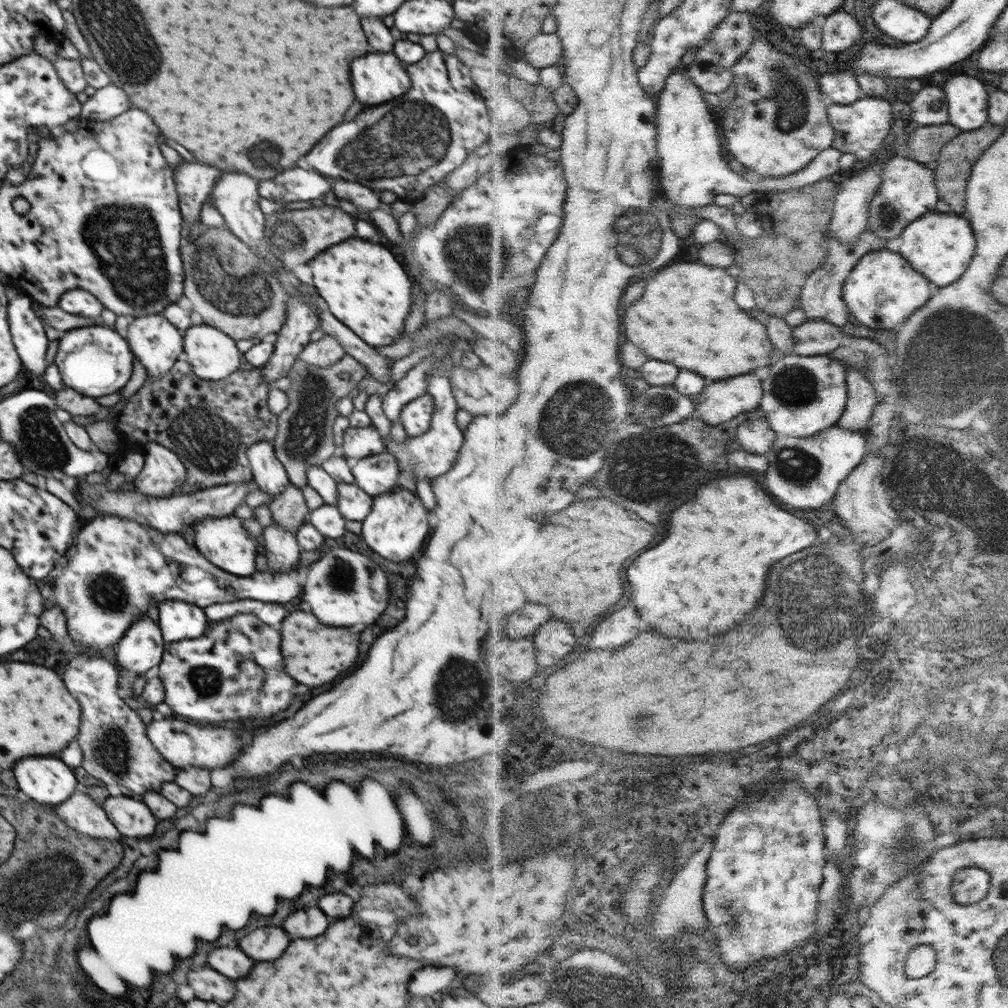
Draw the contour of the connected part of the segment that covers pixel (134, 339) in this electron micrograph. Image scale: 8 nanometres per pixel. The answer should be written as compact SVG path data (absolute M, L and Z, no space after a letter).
M146 314L129 324L127 343L149 376L162 376L183 357L183 332L164 315Z

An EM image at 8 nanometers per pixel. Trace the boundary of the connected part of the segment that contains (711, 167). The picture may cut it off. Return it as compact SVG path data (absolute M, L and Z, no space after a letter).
M688 66L677 68L667 81L667 87L659 98L659 131L661 153L661 175L667 199L675 210L683 214L693 214L701 206L716 202L718 194L733 194L742 197L756 193L796 190L816 184L836 174L840 169L843 152L836 147L825 150L804 170L788 177L767 177L753 181L734 172L728 165L727 149L722 147L720 138L719 111L704 98L705 91L693 81Z

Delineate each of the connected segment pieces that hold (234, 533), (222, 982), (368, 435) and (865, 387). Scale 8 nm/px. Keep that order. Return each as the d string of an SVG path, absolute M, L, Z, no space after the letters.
M231 513L225 515L223 518L206 518L194 524L195 531L195 545L196 548L214 565L230 574L236 576L250 576L257 572L256 570L256 556L263 553L256 549L256 543L252 541L252 537L246 528L244 528L244 520Z
M202 968L188 974L188 984L194 988L196 998L210 1002L230 1002L234 998L234 980L218 974L212 968Z
M349 426L344 431L340 455L346 460L354 461L375 456L386 451L383 438L375 426L356 428Z
M846 364L849 374L849 406L839 425L850 430L864 431L870 426L880 403L874 383L861 370Z

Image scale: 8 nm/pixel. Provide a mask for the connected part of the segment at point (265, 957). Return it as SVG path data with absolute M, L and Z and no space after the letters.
M266 926L250 932L246 938L240 940L240 948L254 960L270 962L276 960L284 954L286 946L290 944L288 934L282 928L276 926Z

